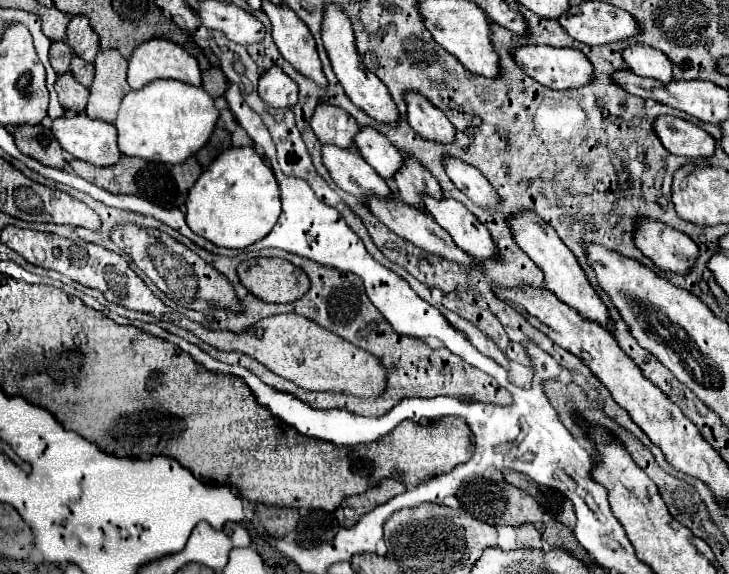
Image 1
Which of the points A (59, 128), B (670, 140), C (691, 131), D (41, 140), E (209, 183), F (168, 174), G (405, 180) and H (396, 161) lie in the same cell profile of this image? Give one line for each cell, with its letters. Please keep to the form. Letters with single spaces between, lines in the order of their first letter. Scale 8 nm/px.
A
B C
D
E
F
G
H

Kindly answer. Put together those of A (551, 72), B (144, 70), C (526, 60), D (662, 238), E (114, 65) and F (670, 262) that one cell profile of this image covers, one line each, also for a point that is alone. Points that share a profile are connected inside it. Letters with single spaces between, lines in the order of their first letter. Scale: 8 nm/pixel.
A C
B
D F
E

